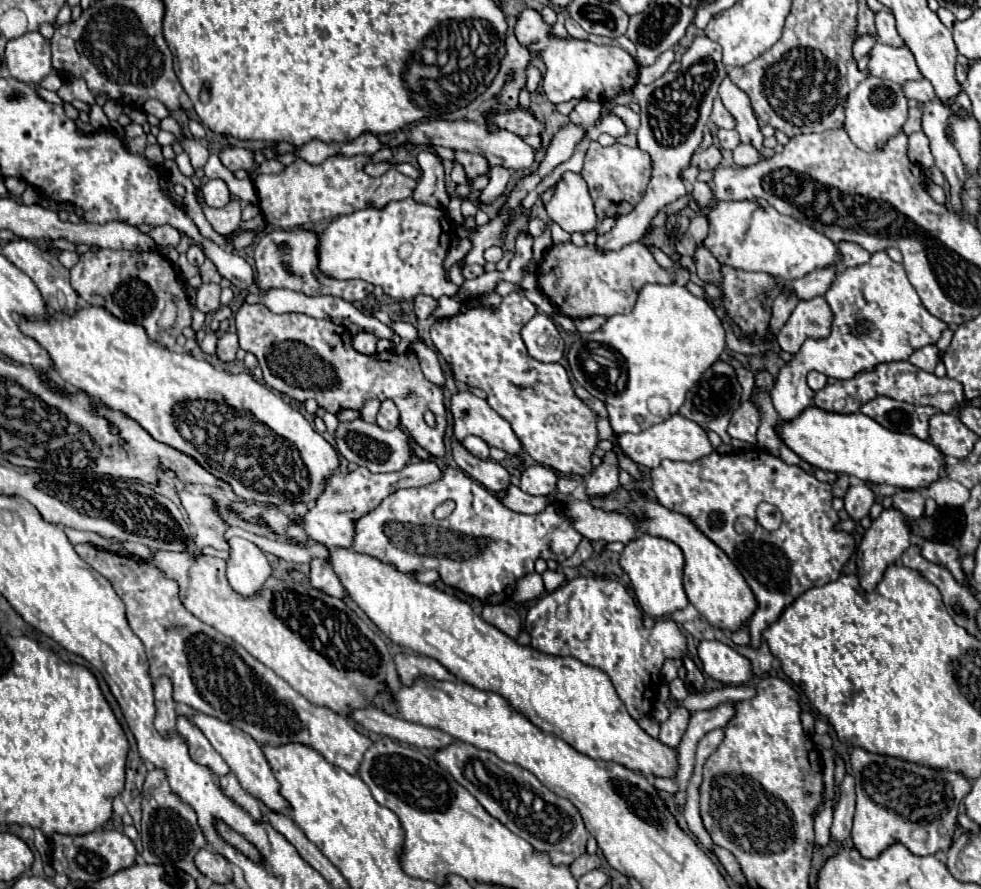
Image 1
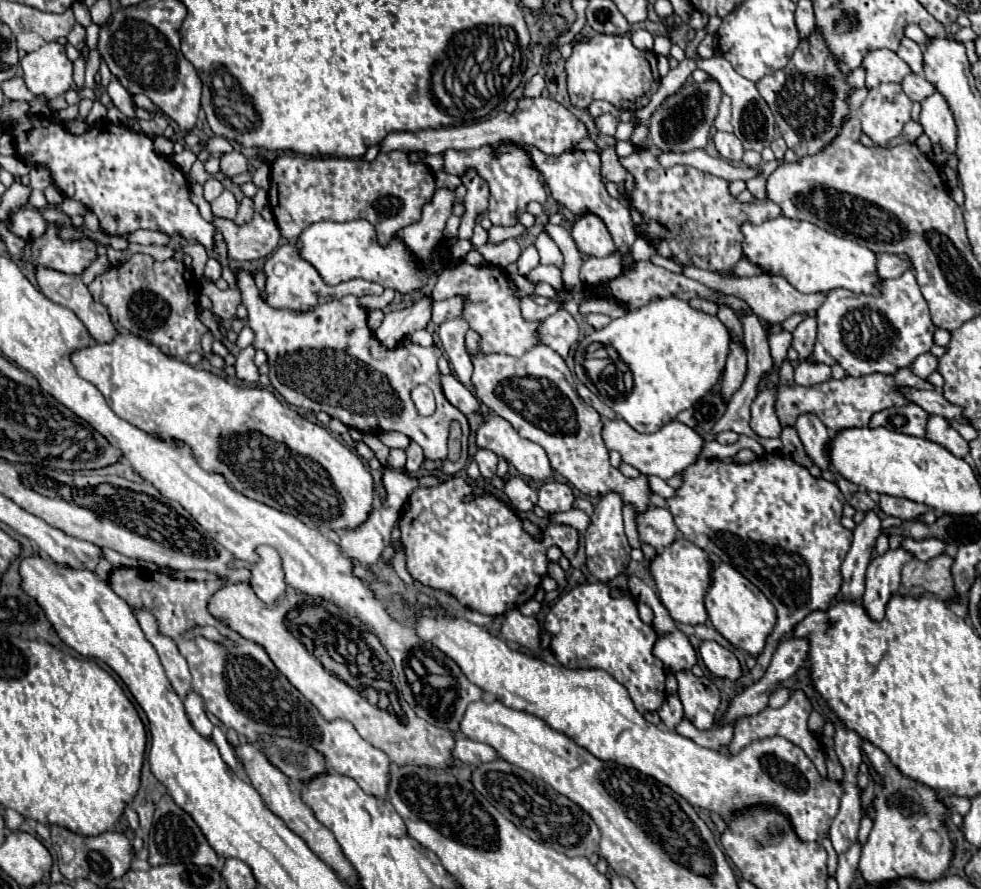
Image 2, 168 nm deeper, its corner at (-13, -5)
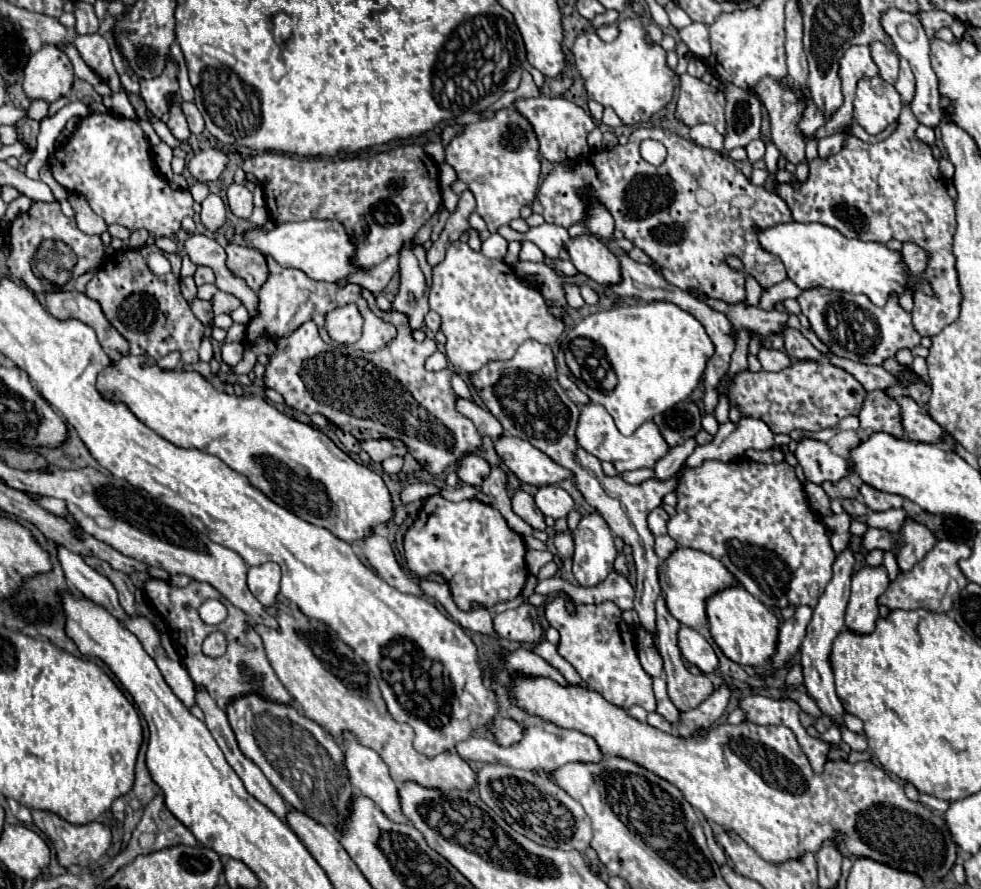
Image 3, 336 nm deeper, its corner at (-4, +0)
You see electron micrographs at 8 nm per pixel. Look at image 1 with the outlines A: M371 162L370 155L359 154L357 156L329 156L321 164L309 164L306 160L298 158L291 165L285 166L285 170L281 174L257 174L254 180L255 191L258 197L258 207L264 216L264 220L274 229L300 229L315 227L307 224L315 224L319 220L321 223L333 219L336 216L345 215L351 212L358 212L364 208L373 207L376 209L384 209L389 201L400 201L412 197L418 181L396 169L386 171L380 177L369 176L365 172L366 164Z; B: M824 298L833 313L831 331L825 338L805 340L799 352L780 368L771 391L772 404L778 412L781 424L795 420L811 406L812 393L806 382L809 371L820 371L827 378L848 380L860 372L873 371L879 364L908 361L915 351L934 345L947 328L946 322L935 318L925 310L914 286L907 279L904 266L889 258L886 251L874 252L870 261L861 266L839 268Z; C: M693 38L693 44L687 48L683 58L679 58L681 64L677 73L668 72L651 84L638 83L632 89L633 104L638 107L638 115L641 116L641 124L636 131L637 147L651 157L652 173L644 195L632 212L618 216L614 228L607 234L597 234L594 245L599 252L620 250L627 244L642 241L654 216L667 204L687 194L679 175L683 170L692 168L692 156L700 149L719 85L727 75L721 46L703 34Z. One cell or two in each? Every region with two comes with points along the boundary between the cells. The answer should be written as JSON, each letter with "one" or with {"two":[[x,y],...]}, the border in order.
{"A":"one","B":"one","C":"one"}

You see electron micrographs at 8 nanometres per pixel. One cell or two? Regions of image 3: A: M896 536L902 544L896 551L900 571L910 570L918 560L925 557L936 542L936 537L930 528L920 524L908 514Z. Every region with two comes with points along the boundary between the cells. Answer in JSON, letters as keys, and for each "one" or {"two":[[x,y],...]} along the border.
{"A":"one"}

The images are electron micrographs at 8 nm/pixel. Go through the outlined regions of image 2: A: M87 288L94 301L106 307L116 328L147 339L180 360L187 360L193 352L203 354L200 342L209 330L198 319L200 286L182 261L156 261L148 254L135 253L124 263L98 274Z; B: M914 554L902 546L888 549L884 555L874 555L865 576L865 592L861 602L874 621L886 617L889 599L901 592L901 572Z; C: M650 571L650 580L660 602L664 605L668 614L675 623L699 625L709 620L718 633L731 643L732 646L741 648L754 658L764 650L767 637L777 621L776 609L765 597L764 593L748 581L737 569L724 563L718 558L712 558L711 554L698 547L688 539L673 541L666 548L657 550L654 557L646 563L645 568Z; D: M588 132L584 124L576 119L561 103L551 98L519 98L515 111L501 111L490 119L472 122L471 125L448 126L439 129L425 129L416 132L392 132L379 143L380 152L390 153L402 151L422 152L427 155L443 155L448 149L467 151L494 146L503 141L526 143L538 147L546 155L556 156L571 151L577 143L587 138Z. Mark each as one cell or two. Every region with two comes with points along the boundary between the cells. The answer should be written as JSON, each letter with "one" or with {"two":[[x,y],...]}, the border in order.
{"A":"one","B":"one","C":{"two":[[712,558],[709,574],[710,582],[703,597],[705,611],[709,619]]},"D":"one"}

